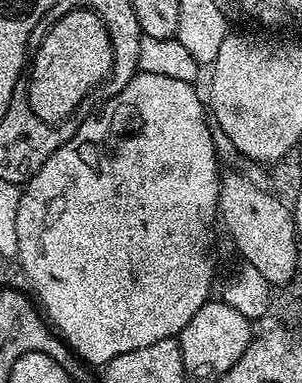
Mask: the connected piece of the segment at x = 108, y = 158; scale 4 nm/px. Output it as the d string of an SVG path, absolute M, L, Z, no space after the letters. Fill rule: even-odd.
M136 72L135 77L129 79L129 83L121 86L116 97L108 99L107 106L100 111L99 117L78 122L75 134L61 147L57 147L57 151L53 151L53 155L45 159L41 171L37 171L37 175L33 175L33 179L29 179L27 184L22 186L21 203L17 207L17 260L22 265L25 275L29 275L34 296L42 312L49 318L50 324L88 366L102 367L117 359L117 355L125 355L125 351L137 351L137 347L149 347L149 343L157 343L161 339L178 338L185 323L189 323L189 319L193 319L193 315L197 315L197 311L201 311L201 307L212 296L211 284L215 281L215 249L211 244L215 241L216 218L220 216L221 173L219 161L215 158L216 134L209 124L209 113L205 108L204 98L200 90L198 93L195 89L197 88L194 84L171 79L166 75ZM199 181L207 181L207 197L199 193Z

